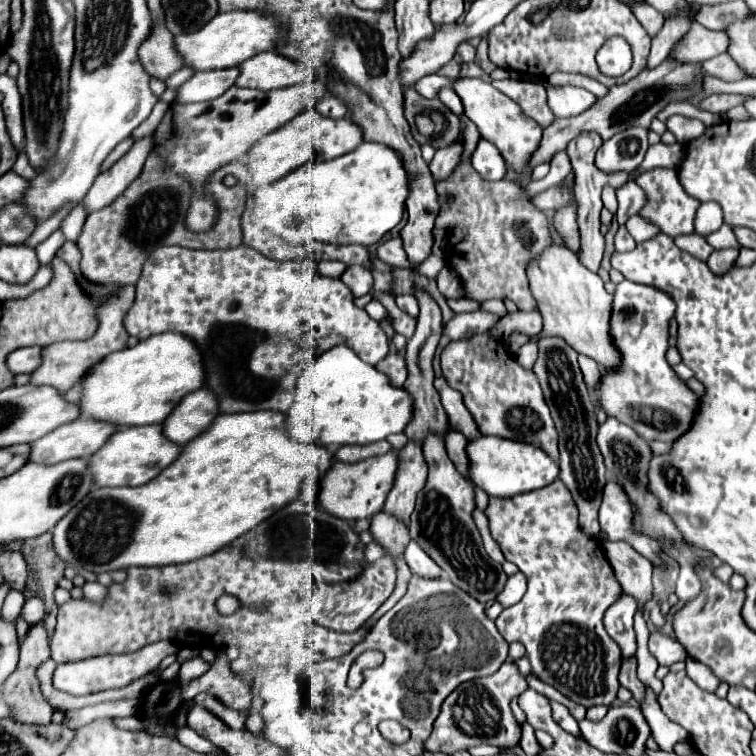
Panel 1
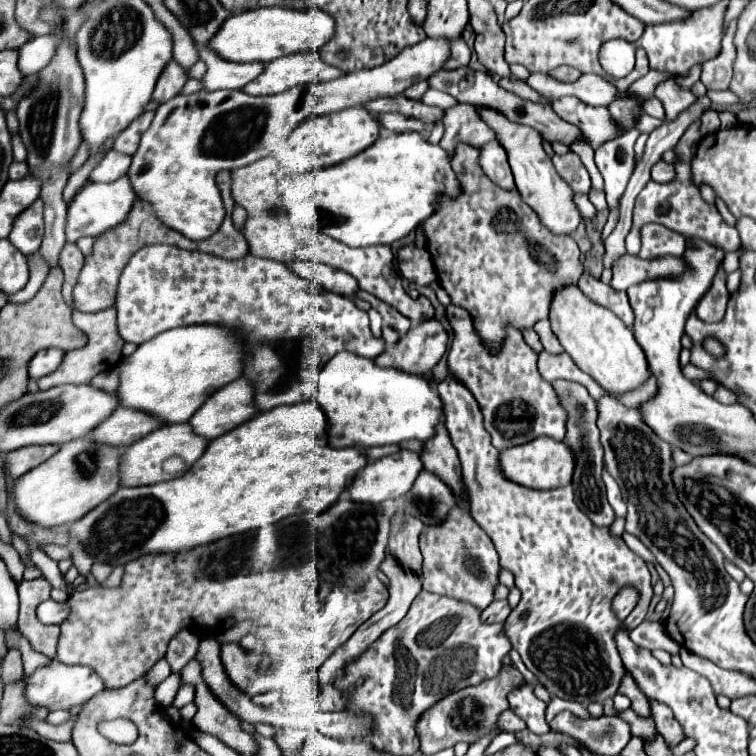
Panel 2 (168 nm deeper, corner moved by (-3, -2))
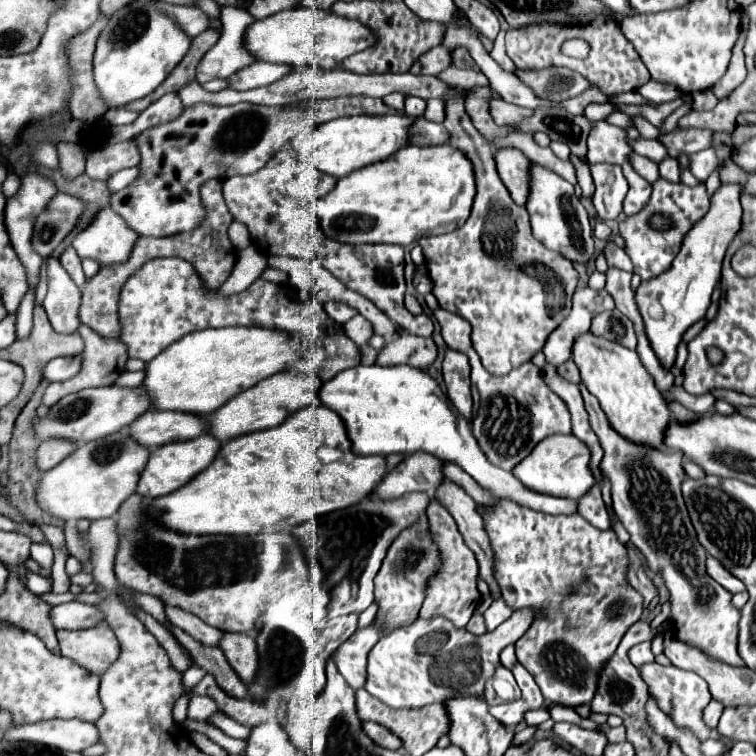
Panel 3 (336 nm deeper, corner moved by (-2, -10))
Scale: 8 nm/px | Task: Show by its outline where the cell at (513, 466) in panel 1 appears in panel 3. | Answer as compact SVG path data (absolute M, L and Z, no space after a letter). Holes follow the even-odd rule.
M555 434L555 436L547 436L545 440L541 440L533 448L533 452L525 460L521 460L511 472L525 488L533 492L577 500L595 484L595 478L589 470L589 456L591 456L589 448L573 434L569 436Z

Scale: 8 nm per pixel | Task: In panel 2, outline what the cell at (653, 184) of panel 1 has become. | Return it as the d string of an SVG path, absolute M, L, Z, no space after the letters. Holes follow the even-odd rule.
M656 162L652 166L652 180L656 180L656 182L670 182L670 180L674 180L674 174L676 174L674 166L668 162Z

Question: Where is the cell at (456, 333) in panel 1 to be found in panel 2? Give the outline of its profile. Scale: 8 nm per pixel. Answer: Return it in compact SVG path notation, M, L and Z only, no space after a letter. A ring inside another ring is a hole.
M432 318L428 322L418 324L416 328L410 328L408 334L396 342L396 346L384 350L384 354L376 358L376 364L400 368L416 376L428 376L430 370L444 356L446 346L446 330L436 318Z

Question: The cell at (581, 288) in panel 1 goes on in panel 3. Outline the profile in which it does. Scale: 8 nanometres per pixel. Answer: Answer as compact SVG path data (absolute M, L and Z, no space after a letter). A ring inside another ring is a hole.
M585 332L573 342L573 362L581 372L585 388L599 400L611 426L617 426L619 434L623 432L623 436L633 442L661 448L663 430L669 424L671 412L635 350L595 336L593 332Z

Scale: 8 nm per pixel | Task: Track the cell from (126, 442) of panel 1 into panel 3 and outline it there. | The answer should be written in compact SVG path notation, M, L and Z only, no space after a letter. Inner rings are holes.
M203 434L185 442L169 442L151 450L135 492L141 494L143 498L157 498L157 496L175 492L177 488L187 484L195 474L199 474L203 468L207 468L213 462L219 446L221 442L215 442L215 438L211 438L209 434Z

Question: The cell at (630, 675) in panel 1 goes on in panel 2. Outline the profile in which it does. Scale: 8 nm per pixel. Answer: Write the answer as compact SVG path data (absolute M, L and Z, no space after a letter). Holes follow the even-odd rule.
M650 700L650 706L652 706L652 718L654 718L658 734L668 742L670 748L678 746L686 736L684 736L682 726L676 722L672 710L668 710L668 706L654 700Z

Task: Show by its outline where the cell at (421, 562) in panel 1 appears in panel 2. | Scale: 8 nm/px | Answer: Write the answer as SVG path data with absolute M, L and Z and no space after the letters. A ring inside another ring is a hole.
M452 508L448 512L448 518L440 524L426 526L420 534L420 550L424 556L424 566L422 566L422 588L426 592L450 596L462 602L468 602L476 608L486 608L494 598L494 586L498 584L498 554L492 546L492 540L488 534L476 526L474 518L462 510L462 508ZM466 558L476 560L478 564L478 574L472 570L472 564L466 562Z

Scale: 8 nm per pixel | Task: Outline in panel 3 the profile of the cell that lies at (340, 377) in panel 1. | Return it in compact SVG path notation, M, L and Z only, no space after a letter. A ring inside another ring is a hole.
M359 364L357 368L343 370L335 378L327 380L319 396L323 406L335 410L343 418L353 454L387 456L393 452L413 454L423 450L441 460L459 464L493 494L509 494L509 498L515 498L515 502L523 502L523 506L535 506L535 510L543 510L547 514L577 512L577 502L527 490L511 472L491 466L481 452L469 424L461 422L439 384L423 370L411 366Z

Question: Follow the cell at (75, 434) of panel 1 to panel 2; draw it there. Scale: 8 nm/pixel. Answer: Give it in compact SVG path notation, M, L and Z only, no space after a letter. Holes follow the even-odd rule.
M120 406L92 432L92 440L124 448L156 430L156 426L164 426L164 422L156 422L156 418L148 418L148 414L136 414L134 410Z

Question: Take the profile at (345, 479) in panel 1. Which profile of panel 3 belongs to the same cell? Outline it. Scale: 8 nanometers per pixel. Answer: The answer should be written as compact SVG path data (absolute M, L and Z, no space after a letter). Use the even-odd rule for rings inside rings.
M415 452L389 470L375 492L379 500L395 500L407 492L433 494L441 478L441 460L427 452Z

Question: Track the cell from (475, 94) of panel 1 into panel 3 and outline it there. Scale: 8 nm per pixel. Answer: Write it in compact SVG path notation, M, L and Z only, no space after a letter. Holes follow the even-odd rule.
M531 164L529 168L529 198L527 198L527 212L531 216L531 228L533 236L547 248L563 254L565 258L573 262L589 262L595 256L593 246L593 230L589 232L589 218L587 210L575 196L573 186L563 180L559 174L539 166Z

